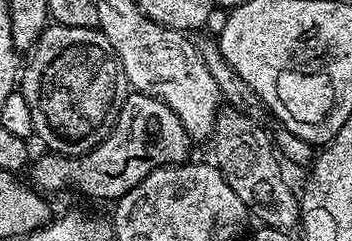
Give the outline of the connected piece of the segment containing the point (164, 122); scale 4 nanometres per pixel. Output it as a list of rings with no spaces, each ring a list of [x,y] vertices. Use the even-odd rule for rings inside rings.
[[[131,91],[123,100],[119,117],[115,120],[115,128],[96,149],[90,149],[88,153],[83,153],[79,157],[64,157],[61,153],[44,152],[44,157],[39,157],[36,161],[34,158],[29,169],[29,174],[31,173],[29,181],[36,190],[47,195],[59,193],[62,189],[76,189],[87,197],[104,197],[108,203],[111,203],[126,195],[133,187],[137,187],[137,183],[141,183],[145,175],[158,169],[184,164],[190,158],[187,156],[191,153],[191,145],[193,138],[185,131],[185,127],[181,127],[181,119],[173,115],[168,105],[161,103],[155,97]]]

